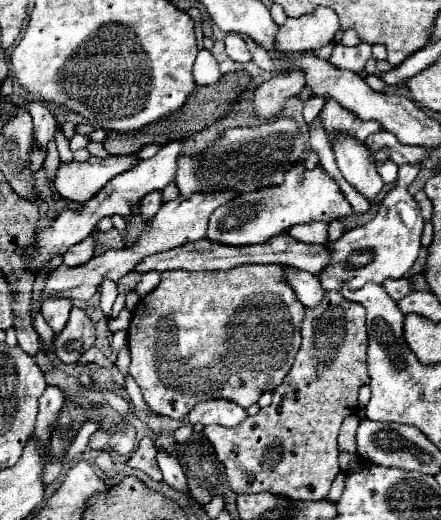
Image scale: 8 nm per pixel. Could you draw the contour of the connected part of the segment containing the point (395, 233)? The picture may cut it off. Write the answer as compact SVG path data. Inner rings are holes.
M402 165L398 169L396 187L386 193L386 197L382 199L382 203L378 207L376 217L362 227L350 229L336 243L330 243L330 249L334 251L332 265L318 275L322 281L322 287L326 291L338 289L340 281L346 281L350 289L362 289L366 283L382 285L388 277L402 277L410 271L410 267L414 265L414 261L418 257L420 237L422 237L422 229L424 229L424 219L420 215L420 207L414 201L414 197L408 193L408 185L414 181L418 171L420 171L420 167ZM352 257L362 257L362 261L352 265L350 263Z

